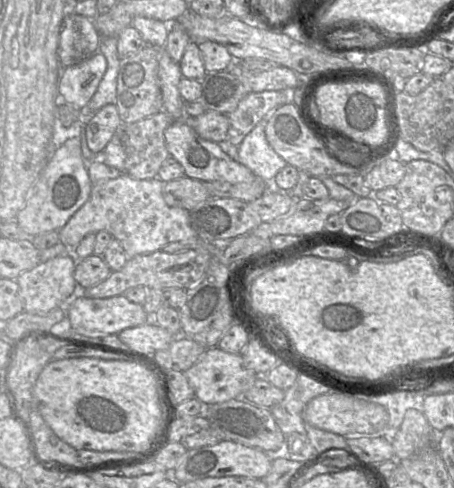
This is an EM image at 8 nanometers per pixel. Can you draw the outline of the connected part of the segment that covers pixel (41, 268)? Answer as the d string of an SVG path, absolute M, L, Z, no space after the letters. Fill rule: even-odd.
M72 252L40 262L17 279L24 311L48 313L66 299L73 299L79 288L74 279L77 259Z

